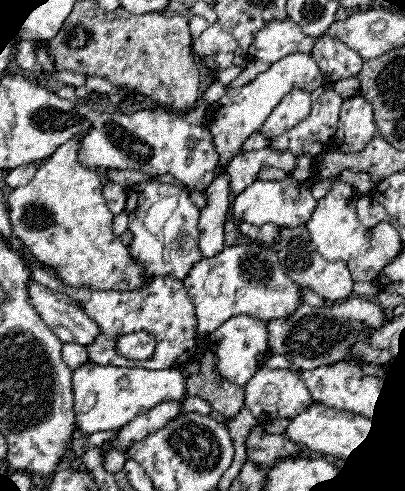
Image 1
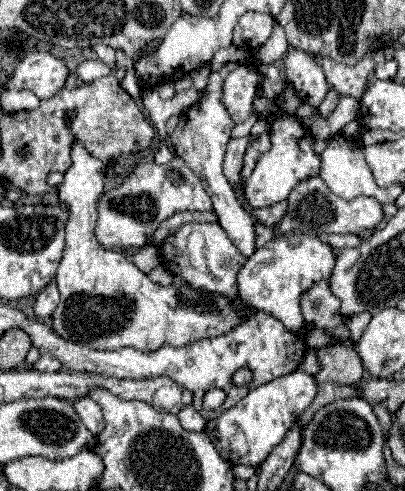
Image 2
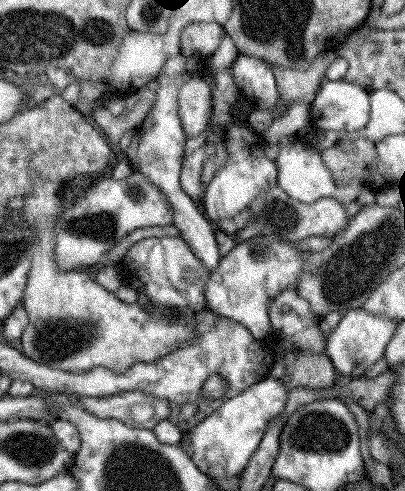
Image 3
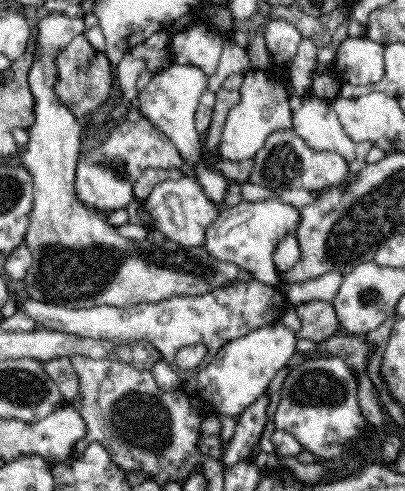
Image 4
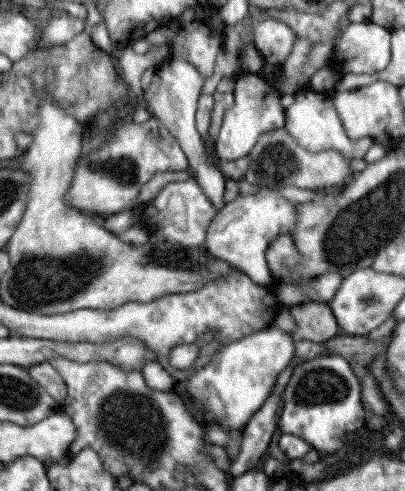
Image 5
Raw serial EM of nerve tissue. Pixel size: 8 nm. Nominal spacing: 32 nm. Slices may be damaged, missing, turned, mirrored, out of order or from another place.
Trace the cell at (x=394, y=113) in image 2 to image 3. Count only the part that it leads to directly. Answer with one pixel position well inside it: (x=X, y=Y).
(x=339, y=105)

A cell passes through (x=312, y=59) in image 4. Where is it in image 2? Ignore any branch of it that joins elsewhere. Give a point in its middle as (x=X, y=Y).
(x=333, y=98)

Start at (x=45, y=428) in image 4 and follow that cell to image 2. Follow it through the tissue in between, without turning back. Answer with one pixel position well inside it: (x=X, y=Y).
(x=35, y=475)

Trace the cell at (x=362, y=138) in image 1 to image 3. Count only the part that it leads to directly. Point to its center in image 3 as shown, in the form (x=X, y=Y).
(x=255, y=81)

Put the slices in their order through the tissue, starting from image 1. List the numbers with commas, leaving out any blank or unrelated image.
1, 3, 2, 5, 4

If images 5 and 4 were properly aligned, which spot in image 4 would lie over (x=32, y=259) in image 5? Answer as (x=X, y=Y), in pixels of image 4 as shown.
(x=54, y=253)

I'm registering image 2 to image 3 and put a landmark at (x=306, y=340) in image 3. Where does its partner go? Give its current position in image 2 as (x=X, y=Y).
(x=337, y=336)

